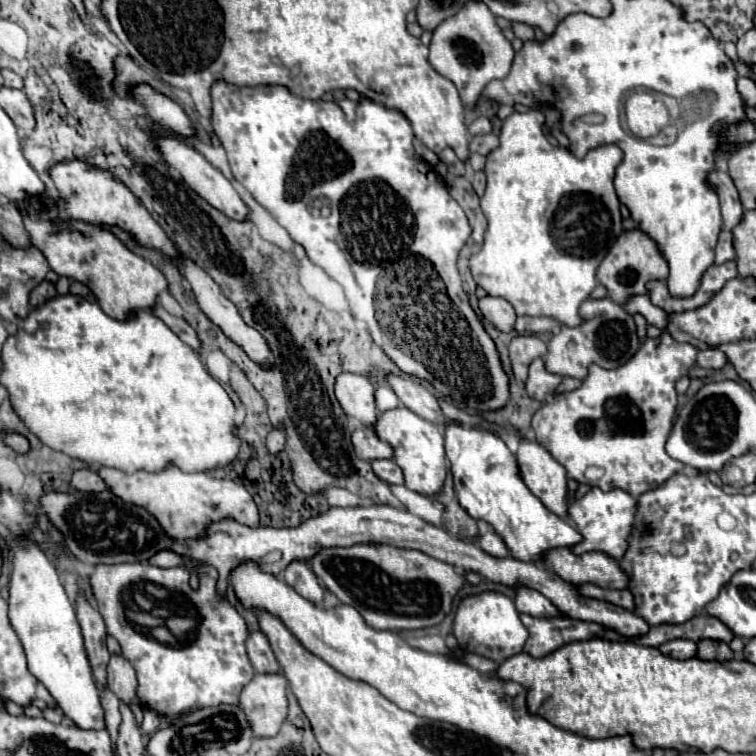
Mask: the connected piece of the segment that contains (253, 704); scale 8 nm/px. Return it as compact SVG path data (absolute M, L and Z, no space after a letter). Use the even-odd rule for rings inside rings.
M282 672L278 674L256 674L240 694L240 708L250 716L254 734L258 738L278 734L282 722L288 716L286 700L288 680Z

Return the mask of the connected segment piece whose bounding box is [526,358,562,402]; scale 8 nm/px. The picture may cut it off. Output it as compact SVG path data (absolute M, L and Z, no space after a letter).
M538 358L530 364L530 376L528 376L528 382L526 382L526 392L528 392L530 398L544 402L546 394L554 392L560 382L562 382L562 378L546 372L542 358Z

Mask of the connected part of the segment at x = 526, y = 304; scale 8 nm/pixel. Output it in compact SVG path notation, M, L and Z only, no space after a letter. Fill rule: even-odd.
M540 110L512 112L500 130L500 146L486 156L486 194L480 198L488 218L484 246L470 258L470 270L478 286L490 296L506 298L518 316L548 316L564 326L580 326L580 304L596 288L596 268L604 260L614 240L622 234L620 200L614 190L614 170L624 152L614 144L592 148L584 158L576 158L562 146L552 146L544 136L544 114Z

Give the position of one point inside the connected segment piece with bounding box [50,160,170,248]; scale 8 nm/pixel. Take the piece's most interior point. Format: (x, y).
(86, 195)

